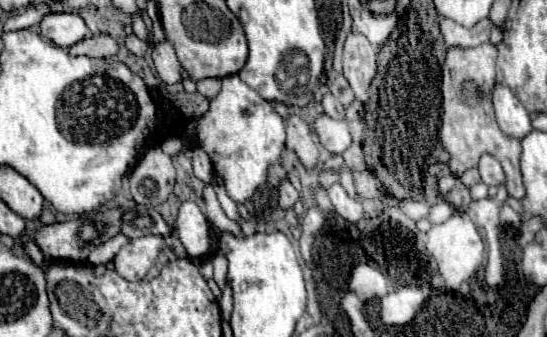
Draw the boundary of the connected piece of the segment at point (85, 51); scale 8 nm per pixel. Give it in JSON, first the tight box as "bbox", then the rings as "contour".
{"bbox":[69,35,119,59],"contour":[[[91,35],[91,37],[85,37],[83,41],[75,43],[69,53],[71,55],[87,55],[87,57],[103,57],[103,59],[109,59],[109,57],[115,57],[119,51],[117,47],[117,41],[111,37],[111,35]]]}

